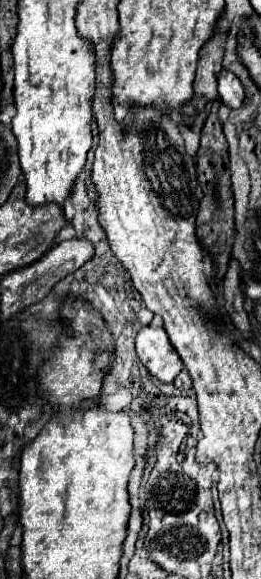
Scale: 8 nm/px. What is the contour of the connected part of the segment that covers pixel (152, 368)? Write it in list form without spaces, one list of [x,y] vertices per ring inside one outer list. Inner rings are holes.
[[[142,328],[136,336],[136,352],[148,372],[160,382],[172,384],[184,368],[176,350],[170,346],[164,328]]]

